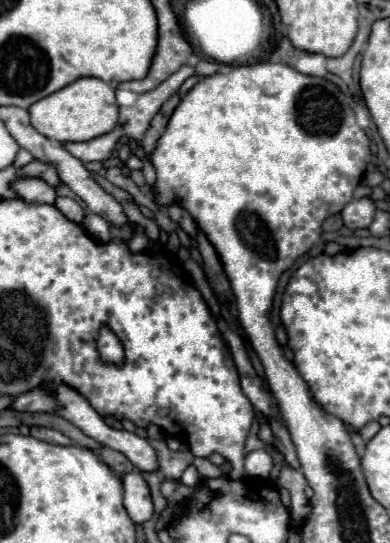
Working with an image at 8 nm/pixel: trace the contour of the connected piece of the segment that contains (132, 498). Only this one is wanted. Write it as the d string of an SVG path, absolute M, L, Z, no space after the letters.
M130 472L122 476L122 486L124 486L124 508L128 516L136 522L142 524L152 518L154 506L150 498L150 490L146 480L140 476L140 472Z

